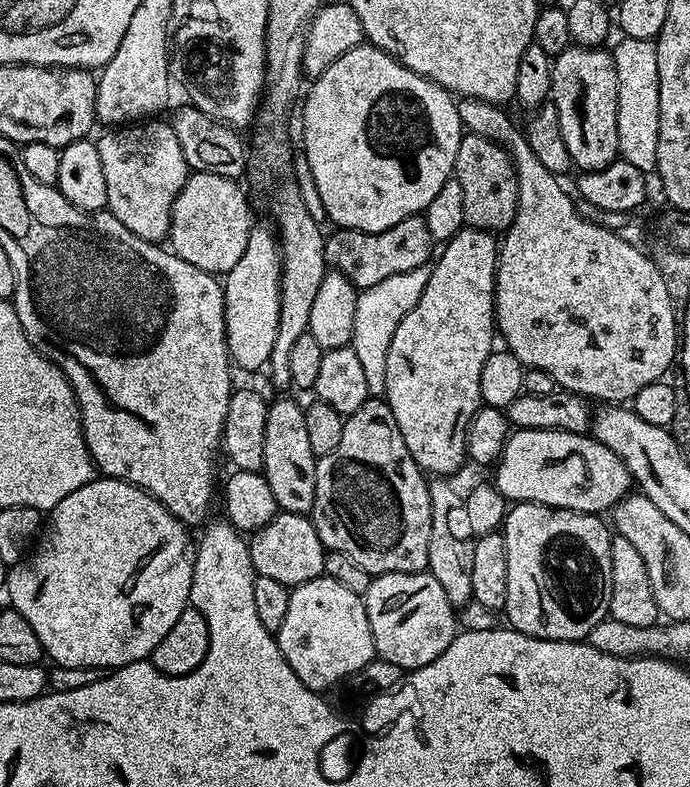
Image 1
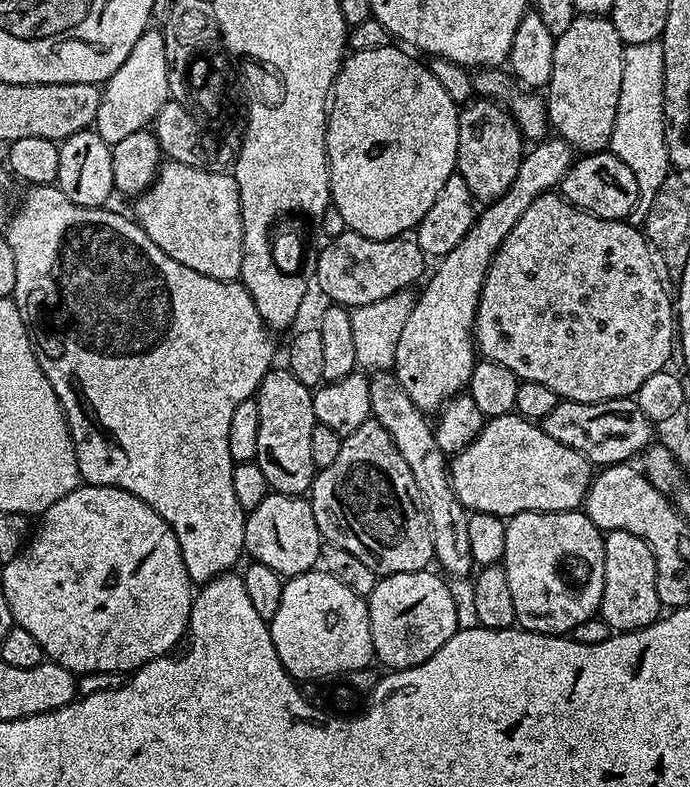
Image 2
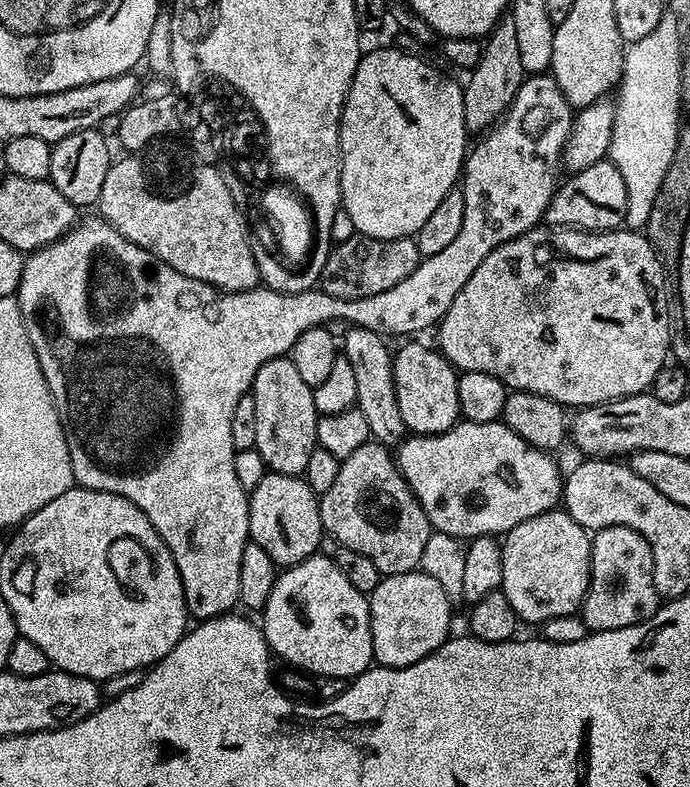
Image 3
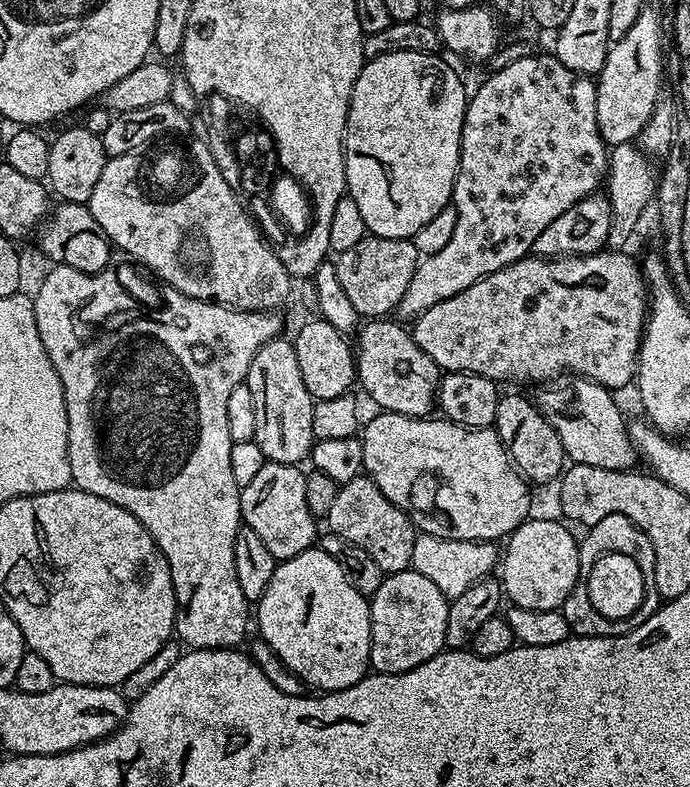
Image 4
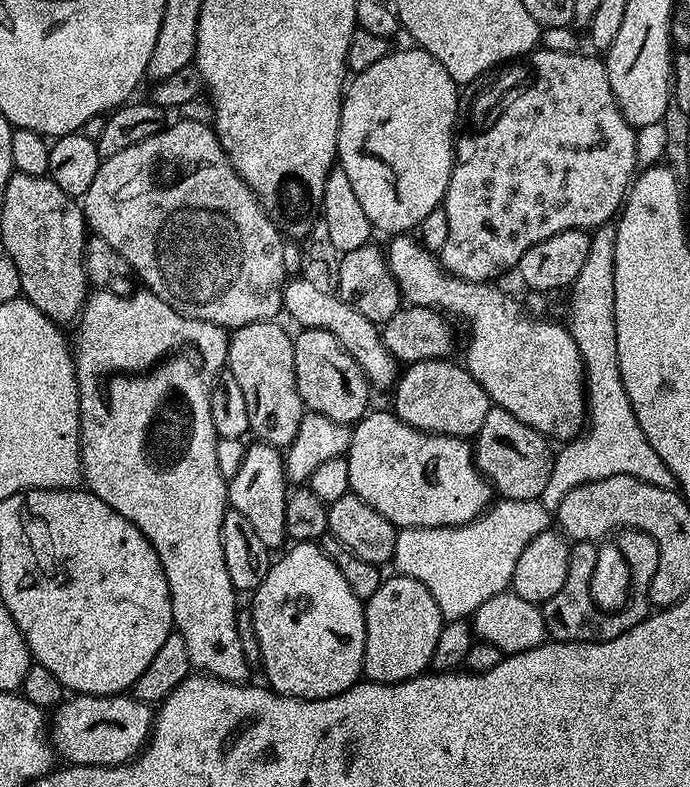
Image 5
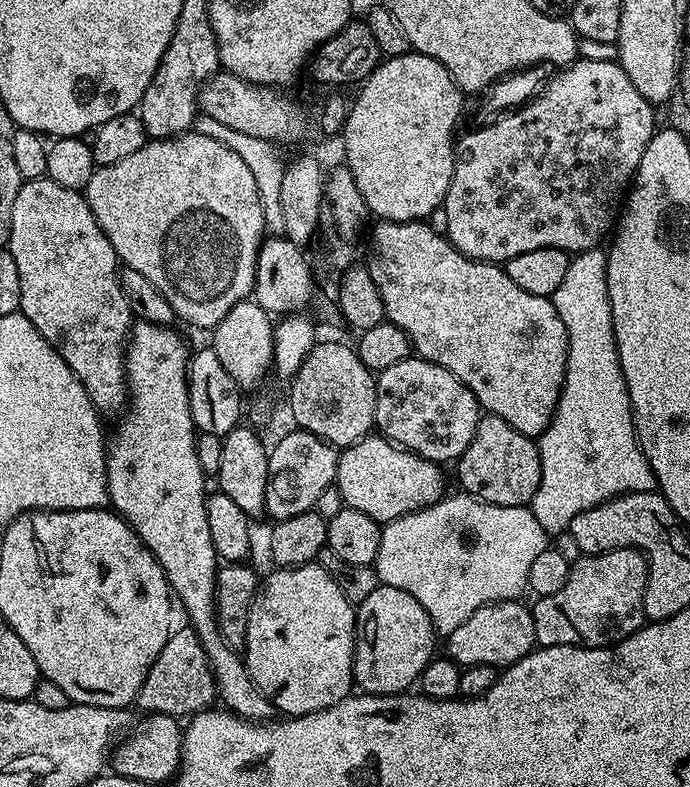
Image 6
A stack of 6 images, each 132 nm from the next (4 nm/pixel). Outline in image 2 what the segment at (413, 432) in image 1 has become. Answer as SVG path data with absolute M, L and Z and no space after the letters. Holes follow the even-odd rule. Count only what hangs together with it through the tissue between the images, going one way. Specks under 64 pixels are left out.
M549 138L533 143L520 158L518 174L514 182L510 182L510 190L506 190L506 194L502 194L487 206L481 207L462 240L445 256L439 257L437 264L440 265L433 270L432 277L430 277L431 272L427 277L429 280L424 293L420 292L415 297L415 304L402 328L402 334L398 337L396 353L393 354L394 375L398 378L402 390L410 396L410 402L414 402L414 406L420 408L421 412L435 413L443 408L453 396L459 396L467 389L470 374L478 359L478 349L474 343L476 307L480 301L490 262L499 250L500 243L506 238L506 234L514 230L514 222L518 222L518 218L526 214L526 206L530 206L530 202L534 202L534 198L538 198L543 192L553 191L573 163L574 149L565 140Z

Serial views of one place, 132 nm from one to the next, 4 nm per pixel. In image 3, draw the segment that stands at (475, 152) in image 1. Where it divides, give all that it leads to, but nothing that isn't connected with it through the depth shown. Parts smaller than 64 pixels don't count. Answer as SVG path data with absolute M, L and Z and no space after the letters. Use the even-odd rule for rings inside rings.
M502 18L488 33L480 49L480 60L467 73L468 81L463 81L464 124L469 133L483 134L499 122L504 111L512 105L514 94L526 79L522 57L518 51L518 30L514 30L511 18Z

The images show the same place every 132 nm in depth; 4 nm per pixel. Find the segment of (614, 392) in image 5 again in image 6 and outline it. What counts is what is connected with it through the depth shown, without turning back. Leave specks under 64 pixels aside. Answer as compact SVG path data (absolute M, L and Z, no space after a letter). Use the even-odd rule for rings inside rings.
M597 246L585 252L575 253L568 261L566 275L558 290L550 297L552 305L566 326L568 357L564 385L558 398L558 406L548 428L538 438L540 445L540 481L531 502L538 526L549 534L563 533L573 518L580 512L590 510L614 496L627 492L655 492L658 485L650 462L636 438L636 425L632 422L632 403L628 387L620 369L620 355L616 349L616 335L612 325L612 307L608 293L608 254Z

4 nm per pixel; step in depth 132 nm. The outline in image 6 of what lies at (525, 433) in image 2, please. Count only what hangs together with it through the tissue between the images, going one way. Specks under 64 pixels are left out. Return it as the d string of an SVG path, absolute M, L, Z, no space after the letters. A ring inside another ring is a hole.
M379 434L365 436L343 449L339 457L334 486L342 494L344 507L362 510L362 514L370 514L375 520L397 520L420 508L437 504L445 495L441 465L407 452Z

